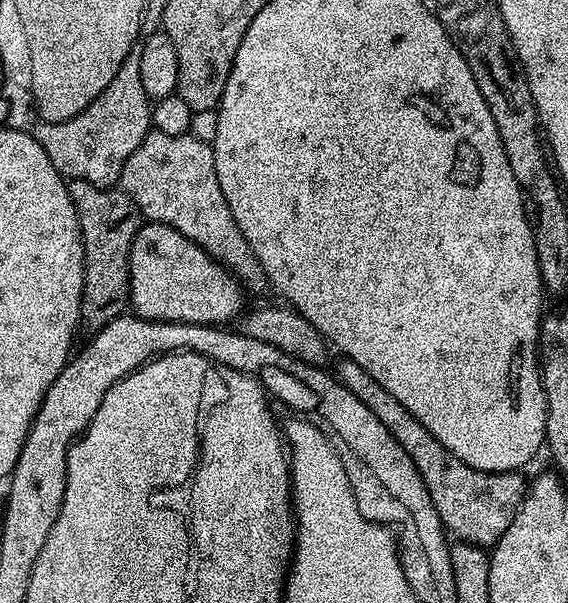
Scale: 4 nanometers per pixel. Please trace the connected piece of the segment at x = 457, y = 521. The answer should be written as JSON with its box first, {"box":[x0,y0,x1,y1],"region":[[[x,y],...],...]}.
{"box":[333,357,525,547],"region":[[[346,357],[338,361],[340,363],[333,371],[339,382],[349,389],[349,393],[358,397],[361,405],[365,405],[365,409],[369,409],[369,413],[373,413],[373,417],[377,417],[377,421],[381,421],[389,433],[393,433],[393,441],[397,441],[397,445],[409,453],[409,461],[413,461],[417,473],[421,473],[421,481],[425,481],[425,489],[444,528],[452,536],[455,534],[456,540],[472,543],[474,547],[494,547],[523,504],[525,479],[523,483],[522,474],[519,471],[478,471],[465,465],[465,461],[449,453],[449,449],[445,449],[445,445],[441,445],[441,441],[437,441],[437,437],[433,437],[433,433],[429,433],[429,429],[425,429],[425,425],[421,425],[421,421],[417,421],[417,417],[413,417],[413,413],[409,413],[409,409],[405,409],[397,397],[393,397],[393,393],[389,393],[389,389],[369,377],[369,373],[365,373],[357,361]]]}

